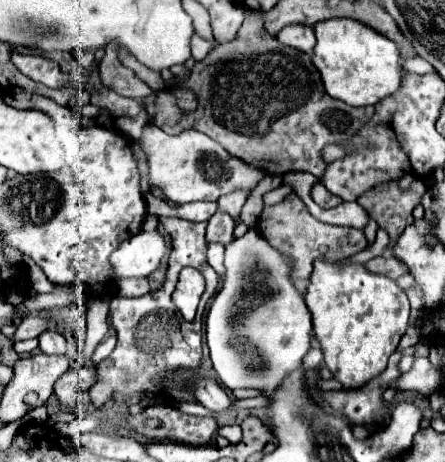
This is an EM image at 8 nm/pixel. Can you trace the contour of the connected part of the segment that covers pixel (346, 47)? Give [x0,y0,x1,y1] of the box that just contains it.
[276,19,402,107]

